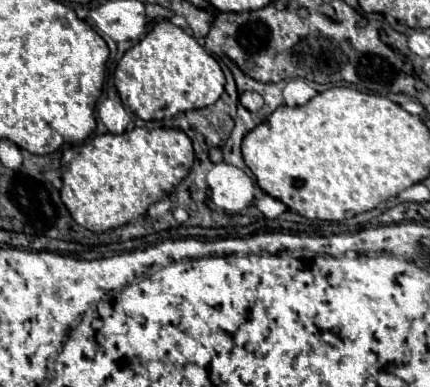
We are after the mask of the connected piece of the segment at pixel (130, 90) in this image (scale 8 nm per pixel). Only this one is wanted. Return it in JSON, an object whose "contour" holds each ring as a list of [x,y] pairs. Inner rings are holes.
{"contour":[[[161,21],[121,57],[115,69],[115,87],[125,107],[143,121],[151,121],[213,105],[223,93],[225,75],[195,37],[175,27],[171,21]]]}

